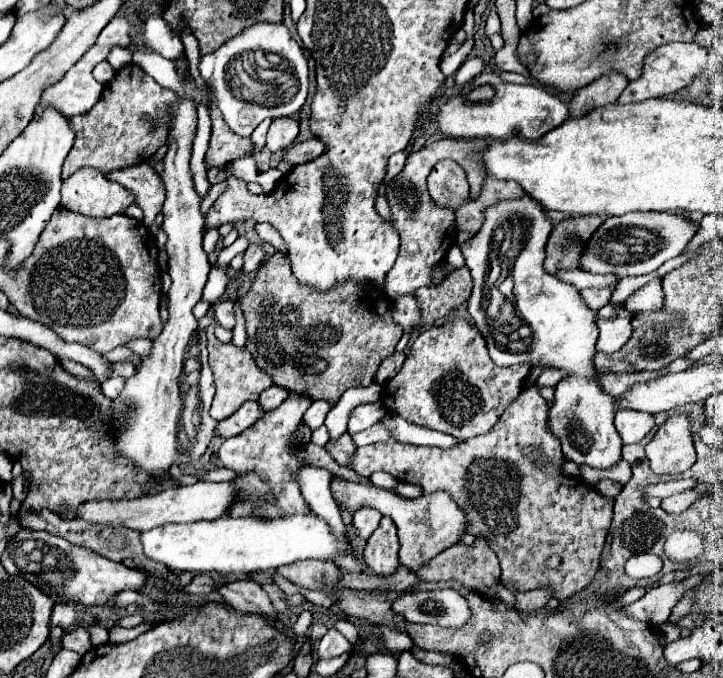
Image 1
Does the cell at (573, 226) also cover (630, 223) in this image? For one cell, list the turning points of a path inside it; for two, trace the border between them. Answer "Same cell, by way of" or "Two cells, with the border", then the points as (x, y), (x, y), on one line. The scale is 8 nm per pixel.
Two cells, with the border (581, 269), (580, 261), (585, 253), (585, 248), (587, 248), (592, 235), (602, 225), (606, 217)

